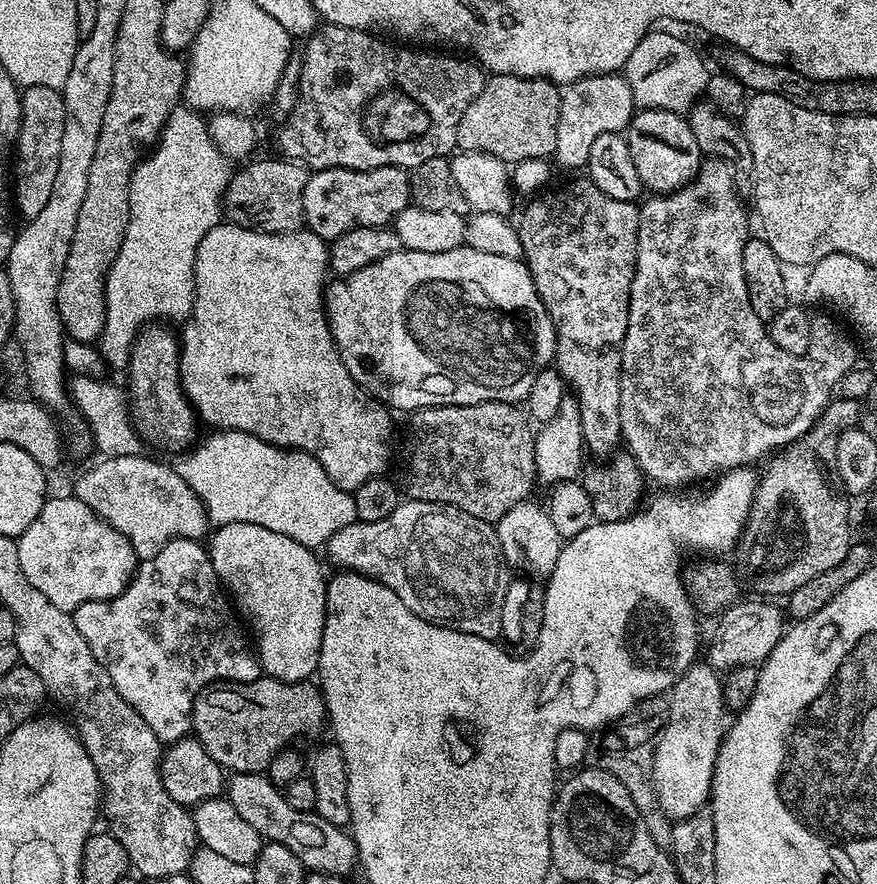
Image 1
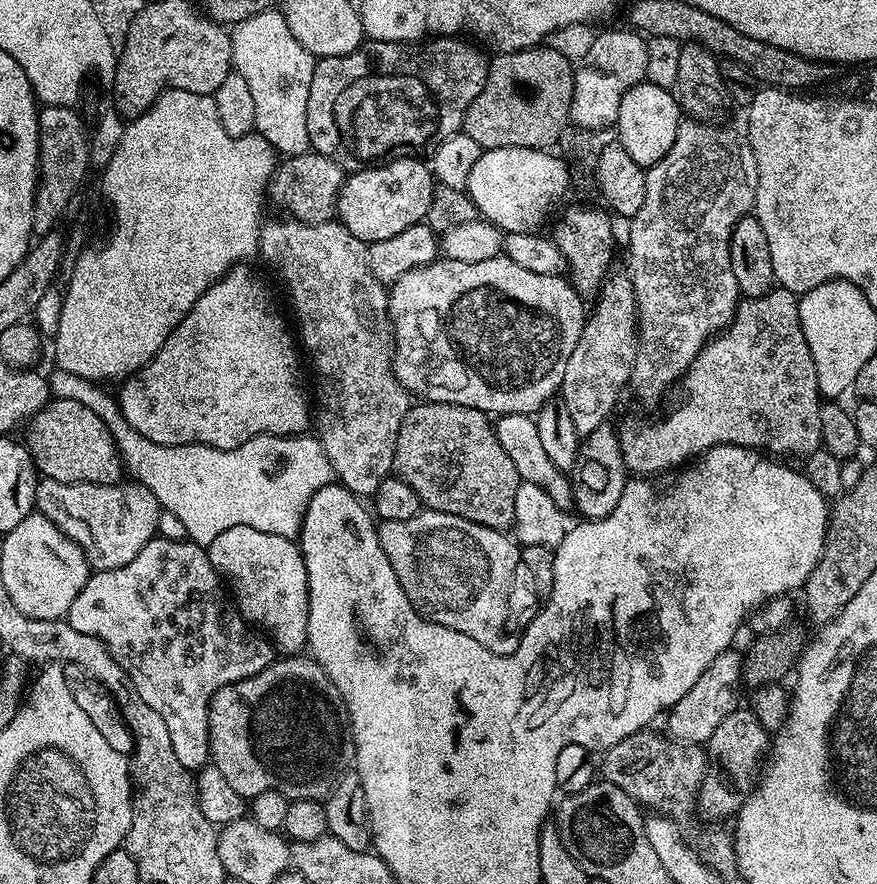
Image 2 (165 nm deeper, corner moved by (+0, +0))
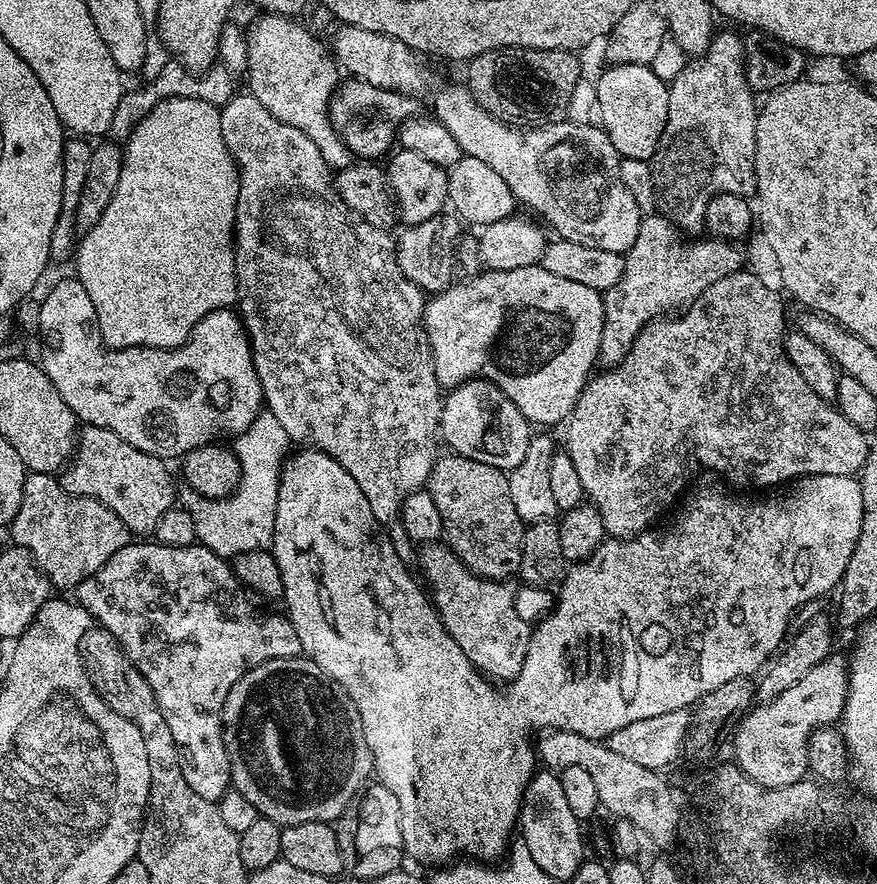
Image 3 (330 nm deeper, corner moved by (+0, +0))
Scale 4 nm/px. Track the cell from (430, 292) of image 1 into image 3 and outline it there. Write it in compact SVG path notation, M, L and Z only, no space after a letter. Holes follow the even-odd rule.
M531 264L530 266L522 266L518 270L502 270L501 272L493 272L491 270L484 270L479 276L469 276L461 279L459 282L453 282L449 284L445 292L437 292L431 297L424 305L424 329L428 335L428 341L432 347L432 357L434 358L434 370L436 371L436 377L440 383L441 389L451 390L457 388L459 384L465 384L468 380L475 380L477 378L481 380L488 380L494 386L498 386L498 390L502 390L502 394L506 394L506 398L510 398L514 402L514 406L518 406L518 410L522 410L522 414L527 418L528 423L533 426L539 426L539 424L560 424L563 425L571 416L574 406L578 402L578 398L582 394L585 384L588 383L590 377L593 375L594 369L592 369L592 363L597 363L600 355L600 343L602 342L602 330L604 329L604 298L601 293L590 290L590 286L582 286L579 282L570 282L567 278L558 278L555 274L550 274L550 270L541 268L539 264Z

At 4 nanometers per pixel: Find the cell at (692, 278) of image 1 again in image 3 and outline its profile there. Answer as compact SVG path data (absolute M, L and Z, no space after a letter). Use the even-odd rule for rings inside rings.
M717 31L707 52L689 59L688 64L668 84L668 121L651 161L656 212L675 224L684 234L696 234L704 228L706 206L718 194L751 197L756 190L756 114L758 100L746 82L744 42L732 32Z

